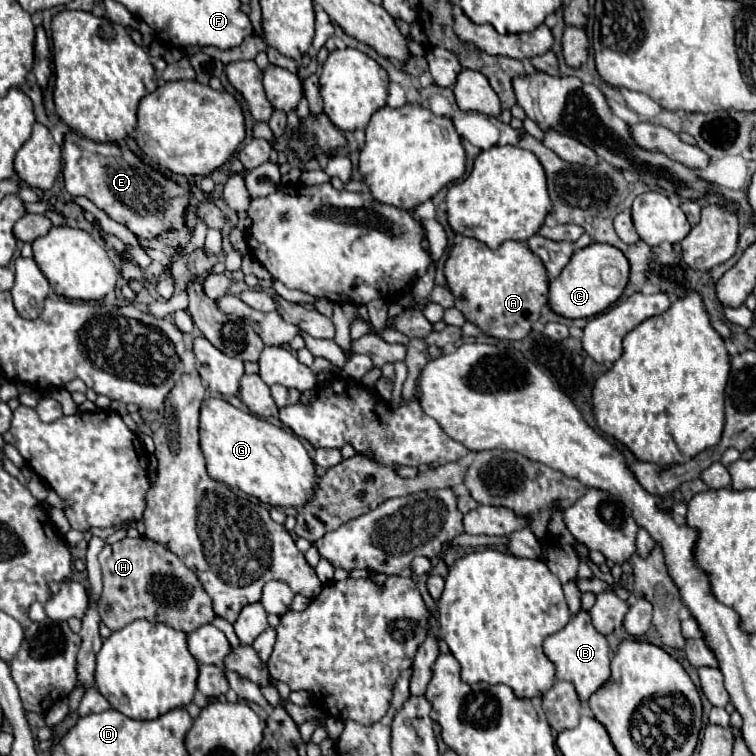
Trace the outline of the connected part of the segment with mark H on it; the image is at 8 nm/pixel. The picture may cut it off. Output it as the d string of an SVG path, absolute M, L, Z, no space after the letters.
M125 537L103 547L99 553L99 565L103 575L99 615L111 631L121 629L135 619L147 619L151 623L165 623L183 633L191 633L197 627L211 623L215 617L211 599L203 591L197 575L161 543L147 537Z

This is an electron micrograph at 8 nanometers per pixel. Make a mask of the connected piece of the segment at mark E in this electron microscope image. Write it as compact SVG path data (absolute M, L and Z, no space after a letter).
M69 131L63 145L63 177L67 191L91 199L113 221L129 227L139 239L155 237L167 229L185 225L189 193L145 165L135 153L117 143L97 143Z

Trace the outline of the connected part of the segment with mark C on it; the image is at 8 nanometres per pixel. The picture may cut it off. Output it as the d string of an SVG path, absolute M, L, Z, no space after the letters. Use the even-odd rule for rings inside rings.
M591 243L585 249L575 251L571 261L567 263L567 267L561 271L561 275L549 283L549 295L547 295L549 307L557 315L567 317L567 319L593 317L593 315L605 311L609 305L613 305L621 297L621 293L627 285L627 277L629 277L629 263L619 249L605 245L605 243ZM605 267L613 267L619 271L619 283L617 285L609 285L603 281L601 271Z

